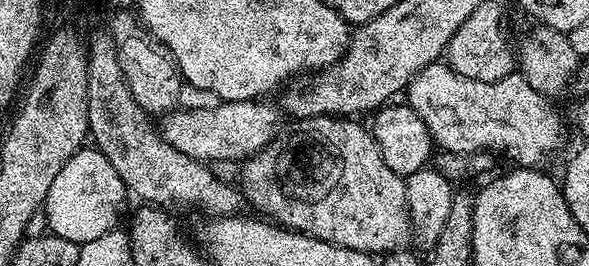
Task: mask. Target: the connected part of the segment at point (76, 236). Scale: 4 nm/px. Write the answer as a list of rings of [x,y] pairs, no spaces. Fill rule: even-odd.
[[[82,148],[70,160],[66,160],[62,172],[54,176],[54,184],[50,184],[50,192],[42,207],[42,218],[48,221],[47,229],[60,239],[83,244],[98,240],[98,236],[106,236],[121,225],[124,198],[126,191],[118,172],[114,172],[114,164],[106,160],[101,150]]]

